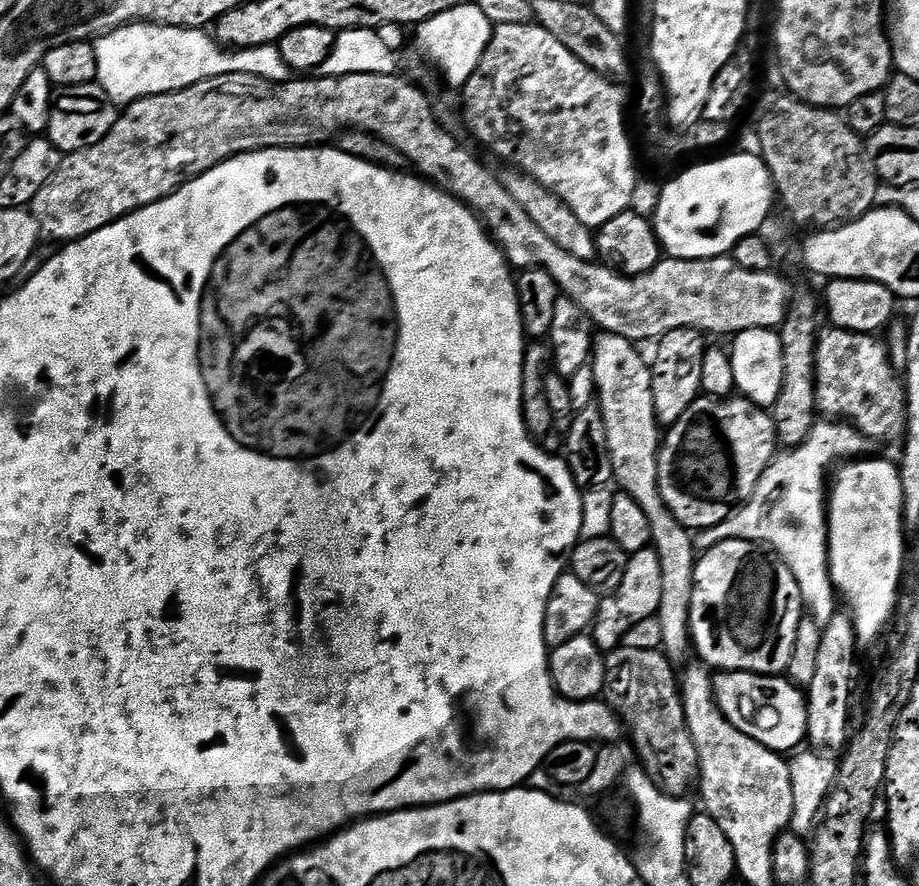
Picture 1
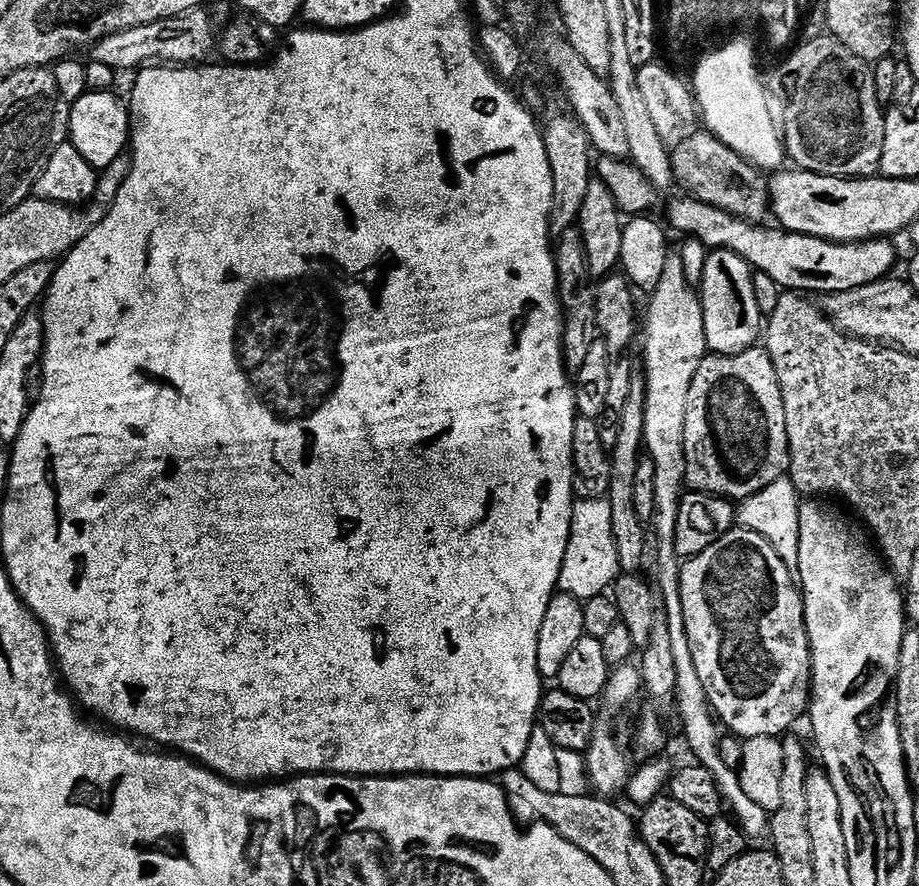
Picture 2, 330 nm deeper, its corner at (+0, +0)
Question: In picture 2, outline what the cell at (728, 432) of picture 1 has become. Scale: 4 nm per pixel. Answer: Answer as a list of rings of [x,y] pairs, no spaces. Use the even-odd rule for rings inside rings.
[[[763,347],[748,348],[738,356],[717,356],[709,354],[704,357],[704,365],[694,374],[694,382],[690,386],[690,398],[686,402],[686,434],[684,435],[684,453],[686,454],[685,485],[691,491],[704,492],[707,496],[720,496],[729,502],[743,502],[754,494],[761,492],[781,479],[788,472],[788,435],[786,434],[786,406],[782,402],[782,390],[778,382],[778,374],[774,370],[774,362],[770,362],[767,351]]]

